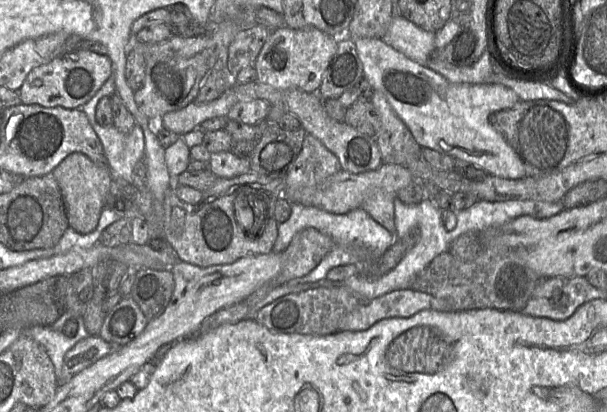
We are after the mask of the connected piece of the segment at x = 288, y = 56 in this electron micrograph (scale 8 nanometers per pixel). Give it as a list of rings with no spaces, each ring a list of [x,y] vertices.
[[[283,26],[271,31],[254,62],[257,81],[280,90],[318,93],[325,71],[336,53],[338,38],[315,27],[293,29]]]

